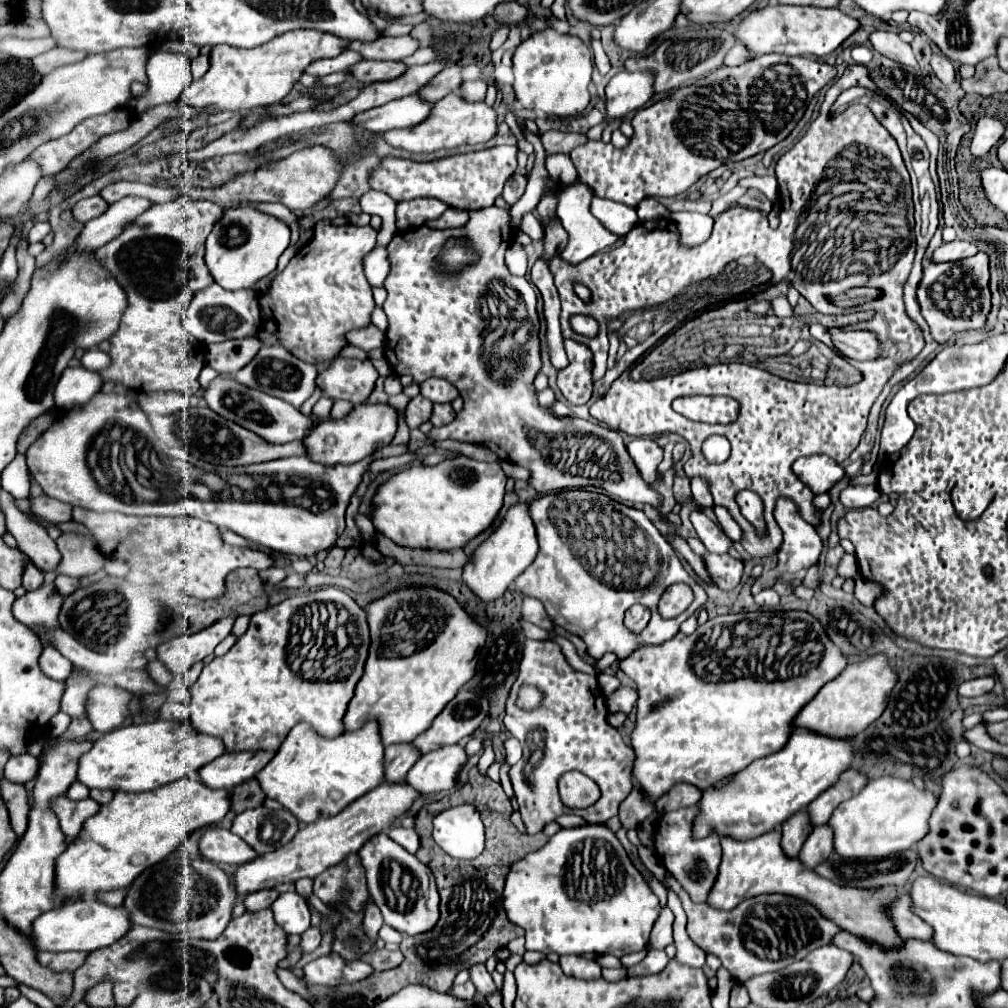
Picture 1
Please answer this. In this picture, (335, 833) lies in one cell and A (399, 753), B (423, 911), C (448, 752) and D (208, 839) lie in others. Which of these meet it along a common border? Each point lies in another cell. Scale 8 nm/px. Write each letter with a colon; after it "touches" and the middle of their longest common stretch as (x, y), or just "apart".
A: touches (393, 783)
B: touches (370, 838)
C: touches (412, 788)
D: touches (247, 861)

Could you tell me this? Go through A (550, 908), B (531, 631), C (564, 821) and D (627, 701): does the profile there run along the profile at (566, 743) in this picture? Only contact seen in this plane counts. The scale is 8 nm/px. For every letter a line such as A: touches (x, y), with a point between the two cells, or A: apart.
A: touches (593, 824)
B: touches (538, 639)
C: touches (575, 813)
D: touches (606, 705)

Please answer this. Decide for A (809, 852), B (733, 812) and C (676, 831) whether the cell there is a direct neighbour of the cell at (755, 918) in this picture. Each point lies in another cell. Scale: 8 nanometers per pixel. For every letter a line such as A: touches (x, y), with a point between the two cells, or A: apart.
A: apart
B: apart
C: touches (684, 889)

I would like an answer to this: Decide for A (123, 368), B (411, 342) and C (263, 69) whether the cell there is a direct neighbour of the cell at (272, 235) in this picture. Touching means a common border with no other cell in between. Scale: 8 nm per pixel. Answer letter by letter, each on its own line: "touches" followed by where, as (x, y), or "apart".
A: touches (204, 247)
B: apart
C: apart

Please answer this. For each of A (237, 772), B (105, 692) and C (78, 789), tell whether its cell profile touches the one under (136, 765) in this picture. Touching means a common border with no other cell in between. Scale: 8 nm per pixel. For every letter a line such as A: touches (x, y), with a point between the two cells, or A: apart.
A: touches (210, 761)
B: touches (112, 729)
C: touches (83, 784)

